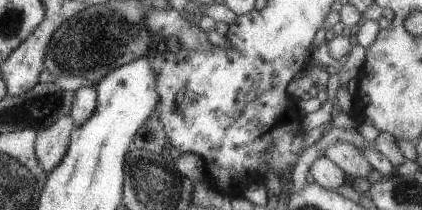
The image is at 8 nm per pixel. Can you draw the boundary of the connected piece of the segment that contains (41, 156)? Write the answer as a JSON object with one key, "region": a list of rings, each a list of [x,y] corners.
{"region":[[[63,115],[50,127],[36,134],[34,153],[45,174],[51,172],[61,162],[73,129],[71,117]]]}

